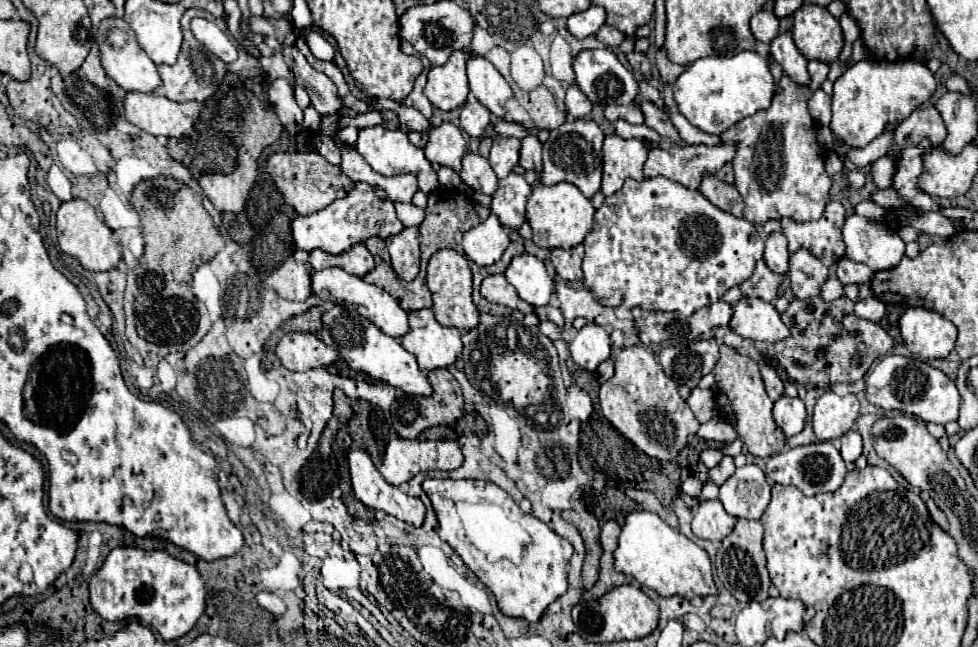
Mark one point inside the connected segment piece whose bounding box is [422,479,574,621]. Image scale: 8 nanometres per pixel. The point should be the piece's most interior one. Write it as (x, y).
(521, 560)

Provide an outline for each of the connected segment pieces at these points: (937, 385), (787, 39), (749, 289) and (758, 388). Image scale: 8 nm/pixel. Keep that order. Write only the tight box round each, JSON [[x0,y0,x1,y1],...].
[[866,355,960,425],[770,33,810,87],[740,259,782,301],[714,345,786,457]]

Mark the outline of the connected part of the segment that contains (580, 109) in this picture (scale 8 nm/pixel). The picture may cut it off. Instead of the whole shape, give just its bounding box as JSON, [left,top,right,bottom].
[566,83,592,119]

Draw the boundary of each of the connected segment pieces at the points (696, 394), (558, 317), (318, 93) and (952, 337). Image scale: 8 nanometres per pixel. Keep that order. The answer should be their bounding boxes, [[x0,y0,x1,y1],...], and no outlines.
[[688,387,718,423],[534,301,564,329],[282,47,344,115],[900,307,958,359]]

